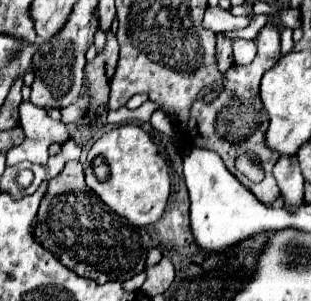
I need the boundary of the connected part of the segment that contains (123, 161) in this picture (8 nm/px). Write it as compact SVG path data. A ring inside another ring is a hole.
M127 124L127 126L119 126L119 128L105 132L91 146L85 166L87 166L85 168L87 186L113 212L117 212L119 216L127 218L131 224L137 224L137 226L147 226L147 224L153 224L161 218L165 204L167 204L167 198L169 198L171 176L169 176L167 162L159 156L157 146L153 144L153 140L147 136L145 130L141 130L139 126ZM97 156L101 156L109 166L109 176L103 182L97 180L97 176L93 174L93 168L91 168L91 162Z

